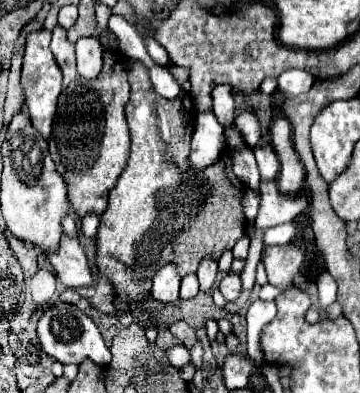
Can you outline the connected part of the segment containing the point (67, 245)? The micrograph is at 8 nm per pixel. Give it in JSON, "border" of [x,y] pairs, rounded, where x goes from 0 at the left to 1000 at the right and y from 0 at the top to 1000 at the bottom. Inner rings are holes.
{"border":[[[172,593],[161,639],[128,644],[128,659],[156,690],[156,705],[183,730],[239,730],[256,720],[256,695],[244,684],[244,659],[211,603]]]}

